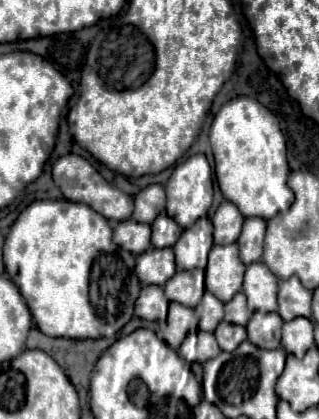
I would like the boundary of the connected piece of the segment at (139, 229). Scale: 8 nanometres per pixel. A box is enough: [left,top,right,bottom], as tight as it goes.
[113,220,151,256]

